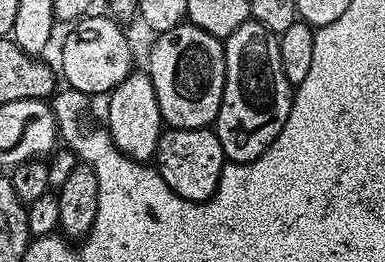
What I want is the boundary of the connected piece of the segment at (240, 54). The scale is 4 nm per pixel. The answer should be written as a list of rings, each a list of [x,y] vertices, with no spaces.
[[[248,19],[224,41],[225,46],[225,89],[215,121],[215,131],[225,151],[226,161],[246,164],[262,156],[275,142],[287,122],[287,114],[293,105],[294,85],[287,82],[283,74],[283,61],[279,58],[278,33],[267,30],[258,20]]]

